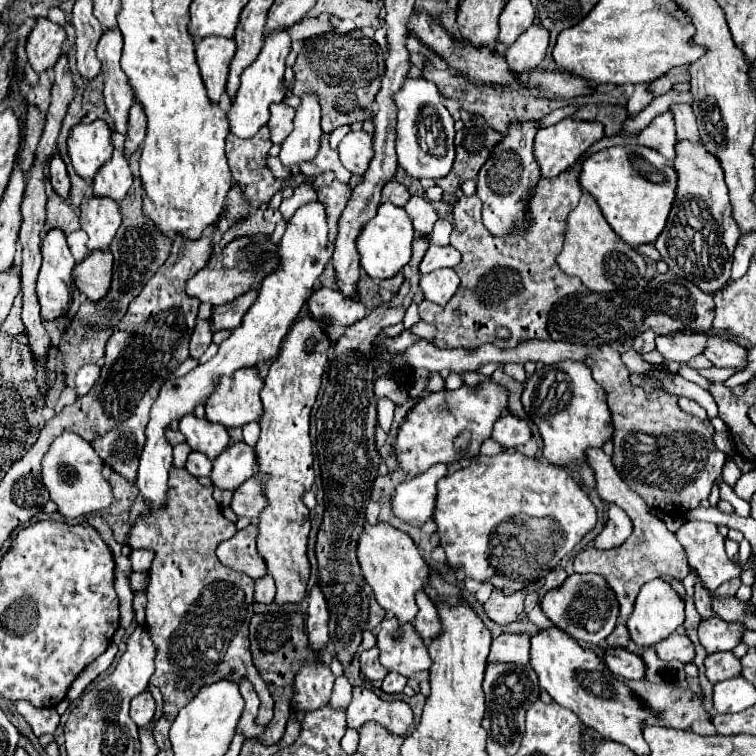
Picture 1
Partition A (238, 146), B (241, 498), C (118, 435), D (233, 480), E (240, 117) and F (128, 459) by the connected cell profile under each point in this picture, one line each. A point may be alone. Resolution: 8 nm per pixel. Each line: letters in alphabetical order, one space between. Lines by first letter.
A
B
C F
D
E

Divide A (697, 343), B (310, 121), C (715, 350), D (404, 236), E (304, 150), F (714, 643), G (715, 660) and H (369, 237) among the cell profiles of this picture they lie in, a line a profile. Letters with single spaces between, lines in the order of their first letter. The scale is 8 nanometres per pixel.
A
B E
C
D H
F
G

